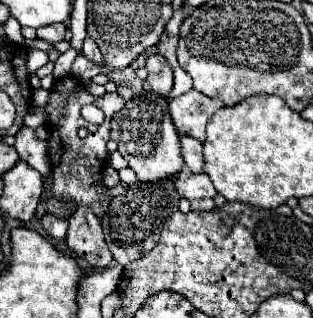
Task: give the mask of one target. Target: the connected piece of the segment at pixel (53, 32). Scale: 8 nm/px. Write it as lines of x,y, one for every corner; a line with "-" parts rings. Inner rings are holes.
50,24
50,26
42,26
36,30
36,36
42,38
42,40
48,40
52,44
64,40
64,34
66,34
66,26
64,24

